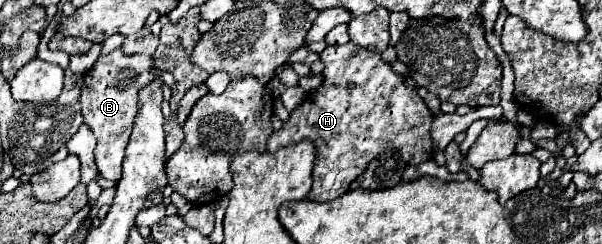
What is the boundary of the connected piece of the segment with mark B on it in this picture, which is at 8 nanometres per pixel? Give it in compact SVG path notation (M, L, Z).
M115 49L107 55L99 55L95 65L83 75L83 87L79 97L81 113L97 139L95 163L105 179L111 181L121 179L121 163L133 129L133 119L137 115L137 103L139 103L137 93L139 89L143 89L153 81L153 63L155 61L149 55L141 53L127 55L121 49Z

